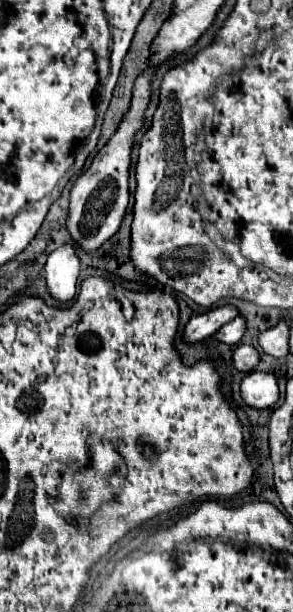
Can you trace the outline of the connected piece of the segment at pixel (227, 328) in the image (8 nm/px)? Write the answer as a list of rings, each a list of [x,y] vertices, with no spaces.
[[[235,317],[233,321],[225,323],[217,333],[215,333],[215,339],[221,341],[221,343],[227,343],[227,345],[237,345],[239,339],[243,337],[245,333],[245,319],[243,317]]]

